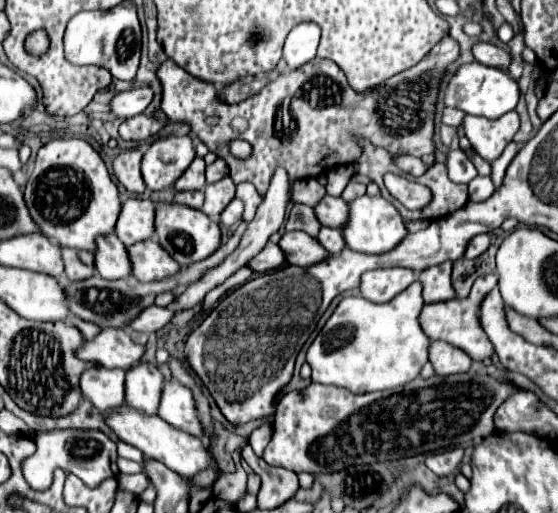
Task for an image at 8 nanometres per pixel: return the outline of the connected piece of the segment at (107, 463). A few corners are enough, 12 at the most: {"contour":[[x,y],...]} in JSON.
{"contour":[[101,430],[35,434],[23,476],[45,490],[55,468],[99,486],[117,476]]}

